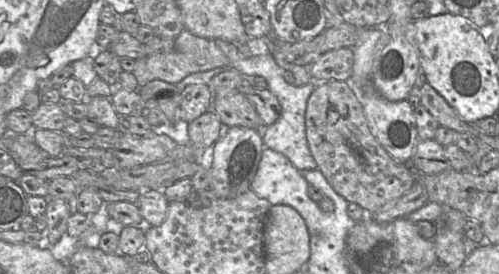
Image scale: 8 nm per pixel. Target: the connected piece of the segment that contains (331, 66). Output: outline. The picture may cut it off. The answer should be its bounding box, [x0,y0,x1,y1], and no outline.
[308,48,354,81]

